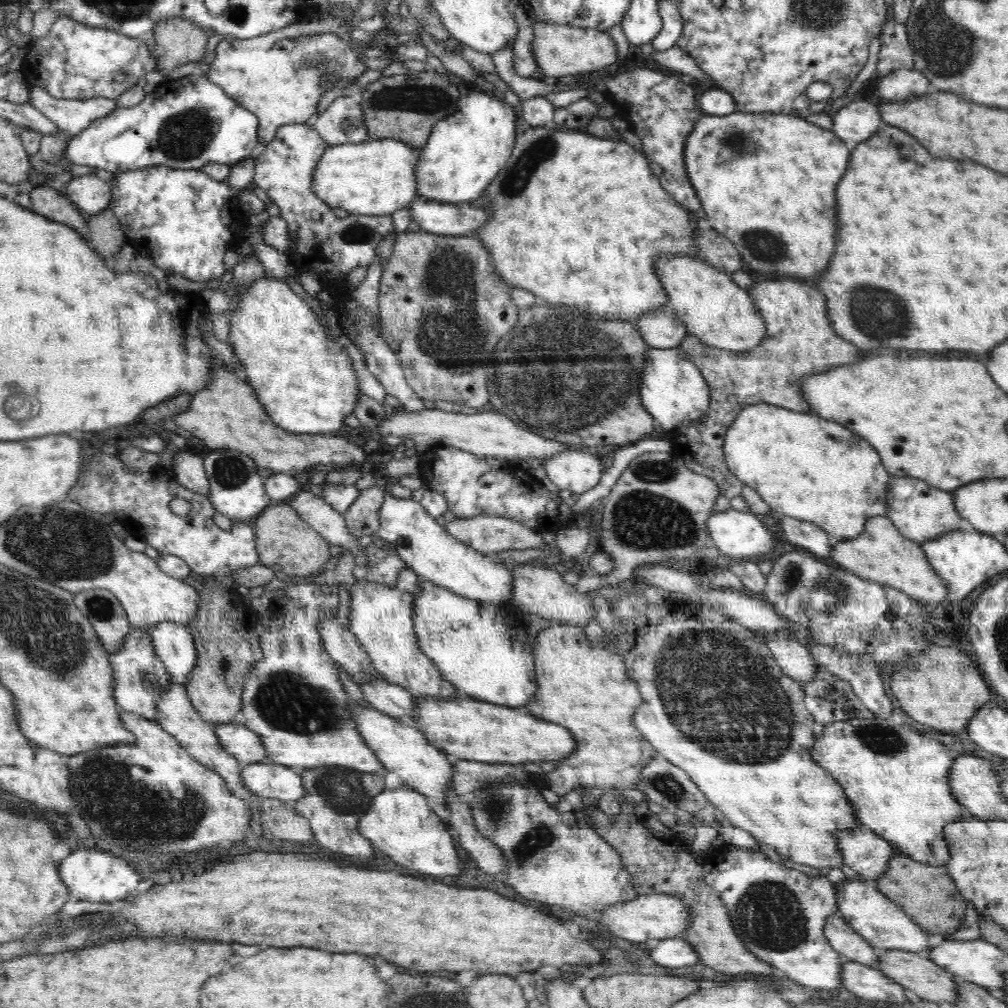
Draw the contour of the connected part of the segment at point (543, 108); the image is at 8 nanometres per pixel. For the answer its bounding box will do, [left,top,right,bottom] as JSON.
[518,96,555,132]

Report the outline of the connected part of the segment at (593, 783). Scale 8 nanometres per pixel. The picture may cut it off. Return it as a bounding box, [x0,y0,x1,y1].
[528,625,659,796]

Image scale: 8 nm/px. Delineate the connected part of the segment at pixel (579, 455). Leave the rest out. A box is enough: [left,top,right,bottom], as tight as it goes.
[544,450,603,495]

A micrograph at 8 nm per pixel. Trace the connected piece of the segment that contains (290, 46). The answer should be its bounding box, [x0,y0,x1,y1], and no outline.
[204,33,368,145]

